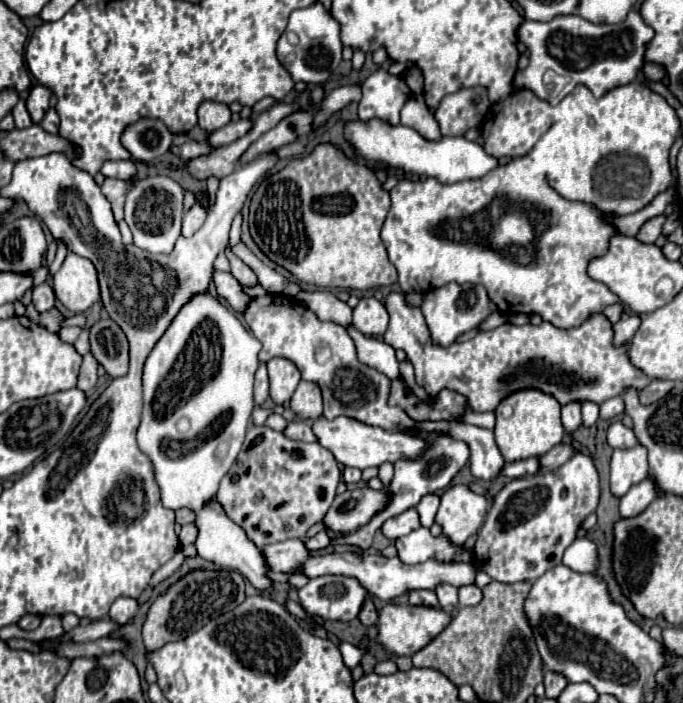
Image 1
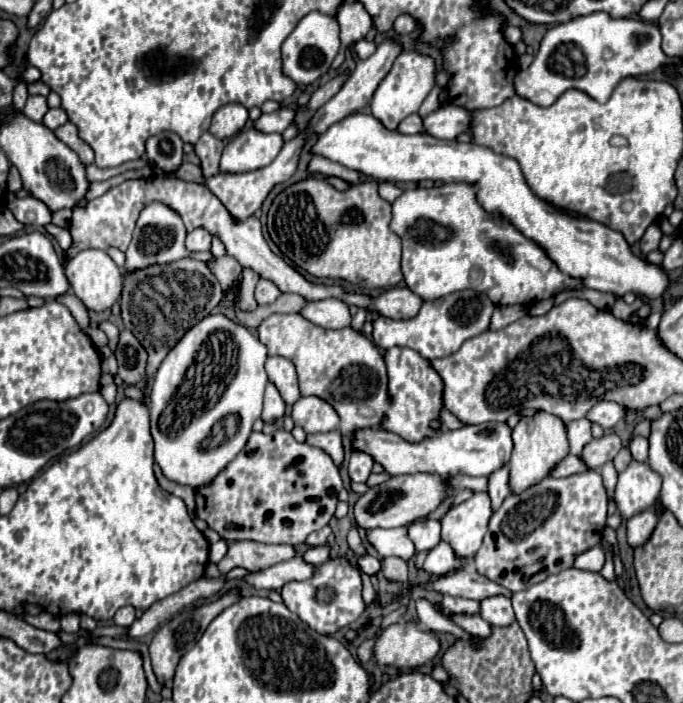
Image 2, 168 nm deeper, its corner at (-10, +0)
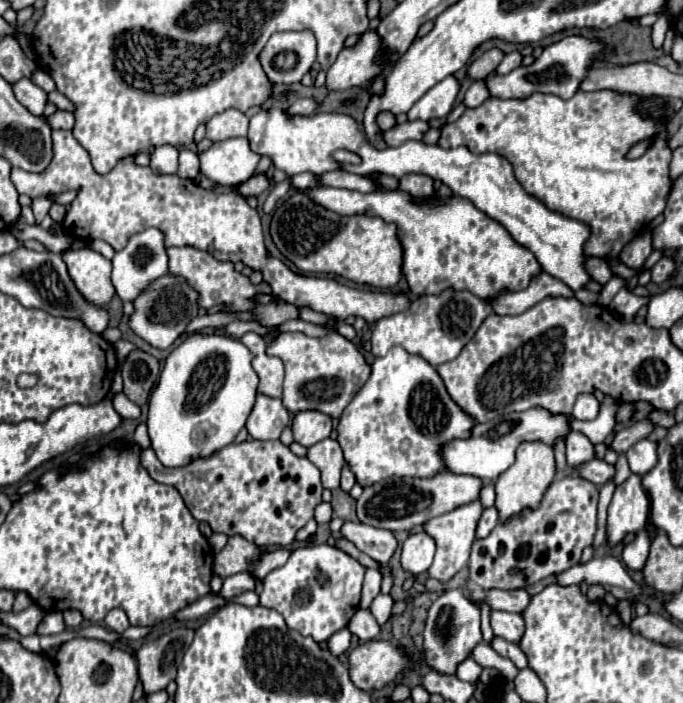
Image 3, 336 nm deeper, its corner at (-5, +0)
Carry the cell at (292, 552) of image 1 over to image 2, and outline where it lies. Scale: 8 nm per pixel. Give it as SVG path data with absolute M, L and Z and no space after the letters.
M235 541L235 543L229 543L229 553L217 563L217 569L221 575L225 575L229 569L237 565L249 571L263 571L267 567L273 567L293 557L295 557L295 547L265 545L255 541Z

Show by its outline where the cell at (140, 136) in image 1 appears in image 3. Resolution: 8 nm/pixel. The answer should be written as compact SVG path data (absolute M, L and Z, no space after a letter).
M172 145L156 147L156 149L152 151L150 169L152 169L154 173L162 173L162 175L176 173L176 169L178 169L178 149L172 147Z

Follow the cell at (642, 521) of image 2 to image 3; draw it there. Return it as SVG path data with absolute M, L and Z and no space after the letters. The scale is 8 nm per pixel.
M646 531L636 533L636 539L628 545L624 545L624 553L622 553L622 561L628 569L634 571L642 571L648 559L648 549L650 549L650 537Z

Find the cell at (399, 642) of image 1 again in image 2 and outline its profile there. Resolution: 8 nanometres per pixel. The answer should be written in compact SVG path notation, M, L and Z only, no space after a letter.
M417 623L389 625L375 643L375 661L397 669L417 669L441 651L437 633L419 629Z

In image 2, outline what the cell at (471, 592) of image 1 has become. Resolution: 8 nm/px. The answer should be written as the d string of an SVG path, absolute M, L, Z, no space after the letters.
M493 595L491 599L483 599L479 605L481 605L479 615L491 625L505 627L505 625L511 625L515 619L511 599L507 599L505 595Z

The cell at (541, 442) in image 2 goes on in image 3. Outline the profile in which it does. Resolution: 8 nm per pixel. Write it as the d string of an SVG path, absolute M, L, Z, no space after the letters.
M536 441L536 443L522 443L516 451L516 461L496 479L496 511L498 521L506 523L514 515L520 515L524 509L534 509L542 501L542 495L550 487L556 475L554 463L554 449Z

